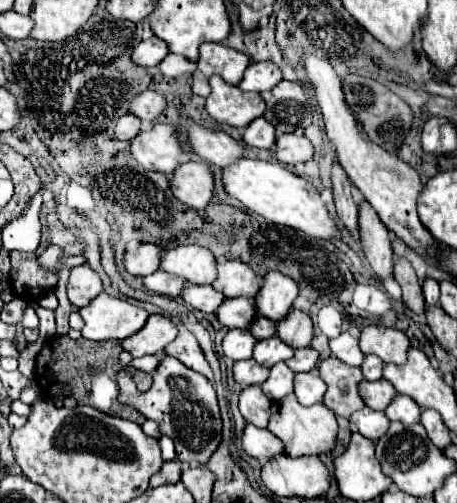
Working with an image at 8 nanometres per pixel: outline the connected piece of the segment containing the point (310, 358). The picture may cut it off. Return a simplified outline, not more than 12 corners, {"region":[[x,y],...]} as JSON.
{"region":[[311,347],[295,349],[285,363],[291,371],[311,371],[319,353]]}

